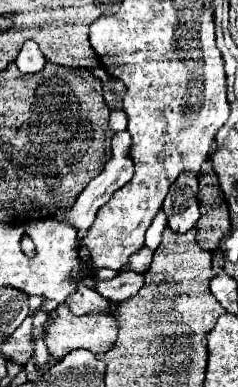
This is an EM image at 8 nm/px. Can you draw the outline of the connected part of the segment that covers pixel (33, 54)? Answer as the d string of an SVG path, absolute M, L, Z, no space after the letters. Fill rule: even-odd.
M28 40L22 46L22 50L20 50L18 58L16 58L16 66L18 66L18 70L22 74L36 74L36 72L40 72L46 66L46 58L40 52L40 48L38 48L36 42Z

